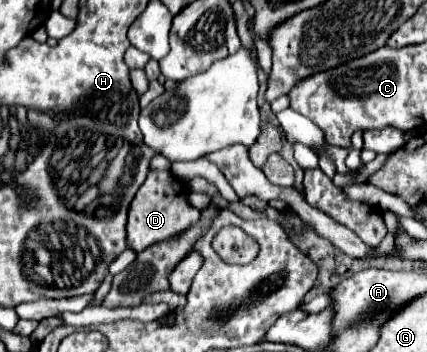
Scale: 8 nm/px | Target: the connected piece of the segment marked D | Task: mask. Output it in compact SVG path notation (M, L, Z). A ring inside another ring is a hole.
M150 169L146 181L142 183L142 187L138 189L136 197L128 207L128 225L126 225L128 249L140 253L154 243L170 241L188 231L190 227L194 227L198 223L198 217L200 211L194 209L186 199L186 185L178 181L170 171Z

